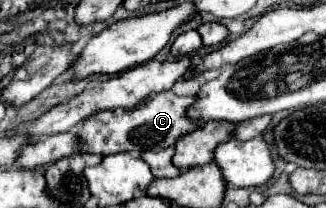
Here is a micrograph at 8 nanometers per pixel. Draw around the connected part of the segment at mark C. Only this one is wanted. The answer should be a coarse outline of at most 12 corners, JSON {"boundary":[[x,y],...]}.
{"boundary":[[156,93],[100,111],[80,129],[82,153],[162,151],[204,123],[194,95]]}

